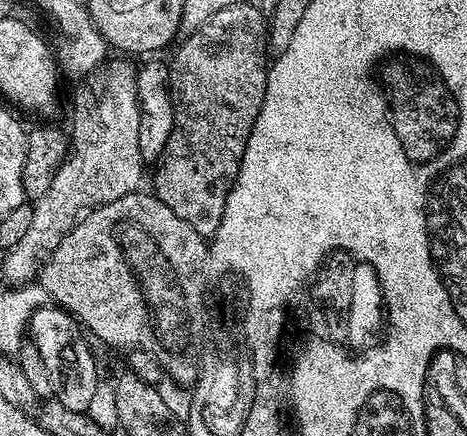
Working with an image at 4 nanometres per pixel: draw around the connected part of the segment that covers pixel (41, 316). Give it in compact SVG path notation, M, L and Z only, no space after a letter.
M37 308L29 317L28 337L38 348L40 359L44 359L44 367L48 367L48 375L52 375L54 397L68 408L86 411L99 378L94 376L94 357L90 354L91 342L77 320L65 309Z

